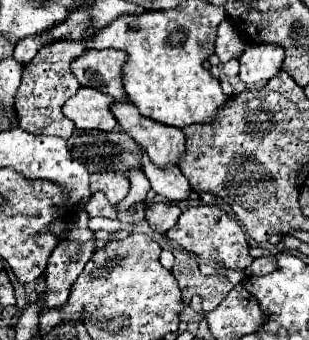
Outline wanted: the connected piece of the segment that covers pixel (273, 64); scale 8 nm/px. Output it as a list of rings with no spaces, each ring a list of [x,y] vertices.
[[[248,45],[240,57],[240,79],[244,83],[270,81],[282,67],[284,49],[276,45]]]

